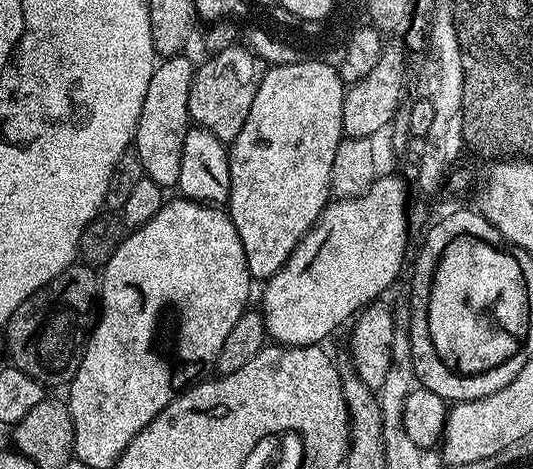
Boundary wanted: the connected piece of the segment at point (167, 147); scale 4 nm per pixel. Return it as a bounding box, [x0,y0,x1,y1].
[135,54,195,189]

